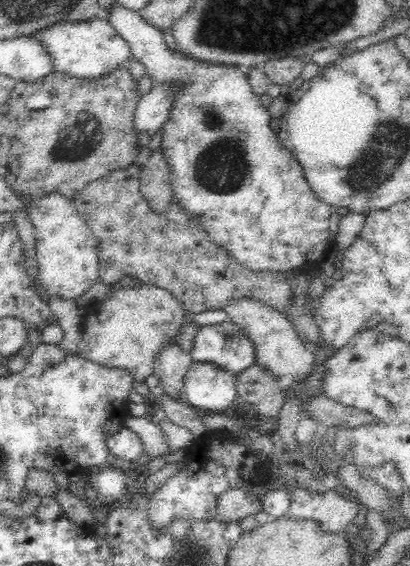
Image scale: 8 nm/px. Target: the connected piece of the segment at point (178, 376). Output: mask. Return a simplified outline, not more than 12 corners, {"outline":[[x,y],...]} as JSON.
{"outline":[[175,337],[151,362],[163,392],[177,399],[192,363]]}

